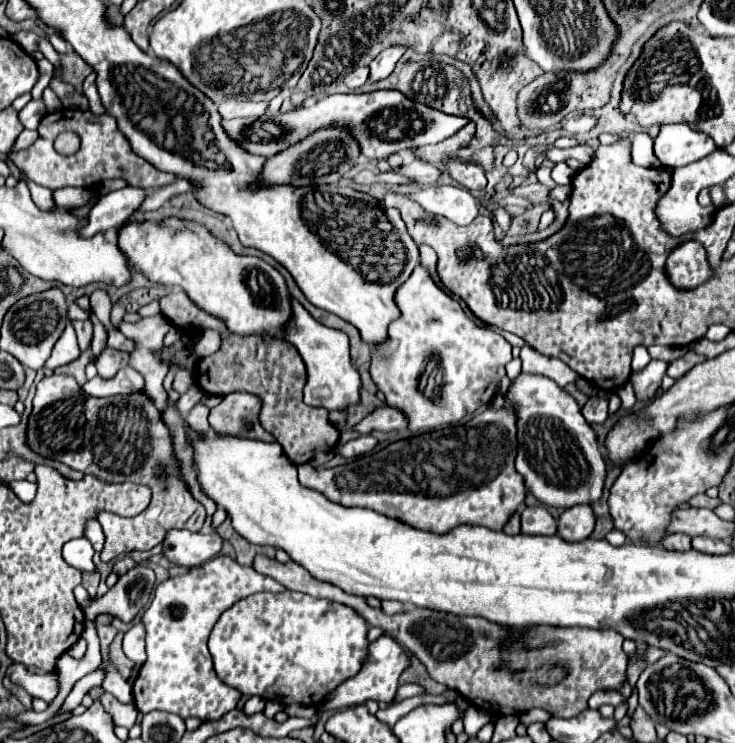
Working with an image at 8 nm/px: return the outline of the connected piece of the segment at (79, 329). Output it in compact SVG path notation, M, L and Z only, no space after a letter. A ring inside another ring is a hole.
M86 319L86 321L72 321L72 327L76 329L76 336L78 345L81 351L85 351L88 348L88 343L92 339L92 323Z

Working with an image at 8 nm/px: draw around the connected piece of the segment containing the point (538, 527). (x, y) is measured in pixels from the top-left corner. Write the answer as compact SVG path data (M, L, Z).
M526 507L522 511L522 533L526 535L554 535L558 531L556 519L546 507Z

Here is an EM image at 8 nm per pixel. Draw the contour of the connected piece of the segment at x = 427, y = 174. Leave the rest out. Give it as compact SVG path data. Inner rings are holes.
M412 161L410 165L404 165L400 169L396 169L400 175L406 175L410 179L414 179L416 183L428 187L428 185L436 185L442 179L442 171L438 167L432 167L424 161Z

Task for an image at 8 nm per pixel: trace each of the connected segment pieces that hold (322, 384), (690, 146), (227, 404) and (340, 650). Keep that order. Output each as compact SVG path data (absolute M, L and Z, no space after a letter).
M290 299L292 317L284 325L284 339L292 343L308 369L308 383L304 387L304 403L312 407L324 407L328 411L346 409L352 403L360 401L360 375L350 363L348 353L348 335L336 329L328 329L318 323L296 299Z
M684 123L662 125L654 139L654 155L664 167L684 167L700 161L716 149L716 143L700 131L690 129Z
M230 393L224 401L210 409L210 427L220 435L238 435L248 439L272 441L258 423L260 401L248 393Z
M298 591L282 593L256 593L238 601L234 607L222 613L218 623L212 629L208 647L214 659L214 669L218 677L238 689L242 695L258 695L262 699L272 699L282 705L300 703L306 707L320 707L326 697L340 685L344 679L360 673L368 657L368 623L352 607L316 599Z

